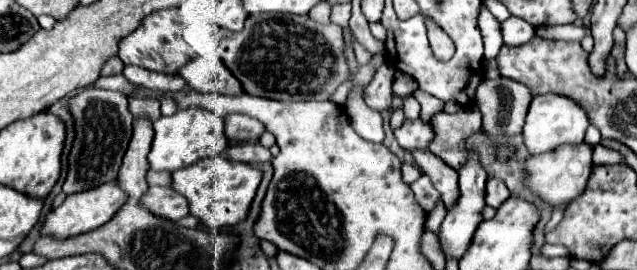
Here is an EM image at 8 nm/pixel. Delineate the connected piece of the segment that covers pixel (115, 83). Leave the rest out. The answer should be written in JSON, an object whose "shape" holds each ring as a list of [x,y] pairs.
{"shape":[[[118,74],[118,76],[100,76],[98,82],[90,84],[88,88],[108,88],[108,90],[118,90],[118,92],[122,92],[122,94],[126,94],[126,96],[130,96],[130,92],[132,92],[130,82],[128,82],[122,74]]]}

